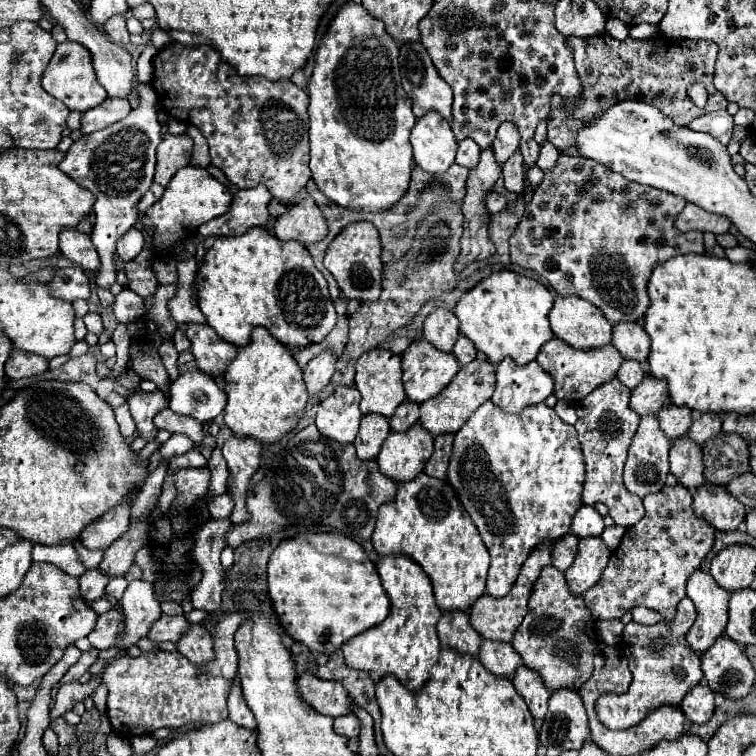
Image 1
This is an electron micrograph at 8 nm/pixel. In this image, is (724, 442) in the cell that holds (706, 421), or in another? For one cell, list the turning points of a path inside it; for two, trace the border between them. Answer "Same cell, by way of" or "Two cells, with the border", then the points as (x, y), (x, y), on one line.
Two cells, with the border (702, 446), (709, 439), (715, 438), (717, 435), (719, 435), (719, 433), (722, 432)

